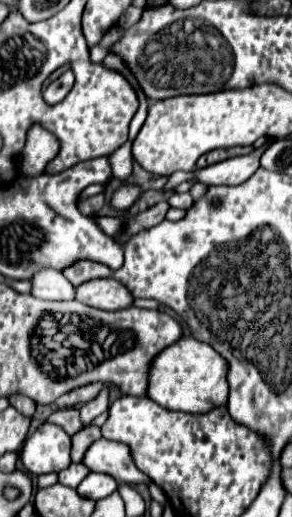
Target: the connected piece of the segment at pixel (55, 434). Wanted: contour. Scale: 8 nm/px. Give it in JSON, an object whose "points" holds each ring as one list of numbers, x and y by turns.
{"points":[[44,423,26,441,20,457,28,473,34,475,50,471,58,473,72,463,70,449,72,449,70,435,54,423]]}

